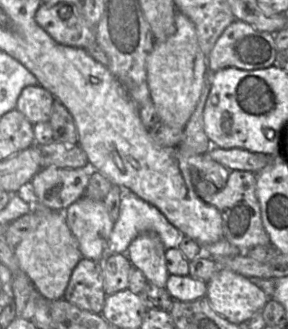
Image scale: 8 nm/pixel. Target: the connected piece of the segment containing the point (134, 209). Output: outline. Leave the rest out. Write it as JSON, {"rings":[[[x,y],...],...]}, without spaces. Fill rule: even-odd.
{"rings":[[[122,189],[119,217],[109,237],[108,253],[127,253],[130,243],[145,232],[158,234],[166,249],[178,248],[183,236],[155,206]]]}

